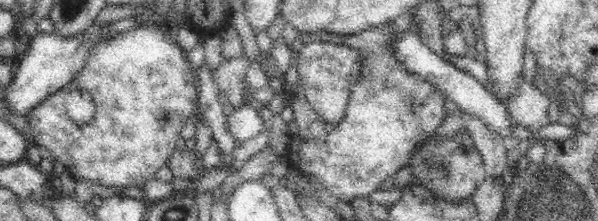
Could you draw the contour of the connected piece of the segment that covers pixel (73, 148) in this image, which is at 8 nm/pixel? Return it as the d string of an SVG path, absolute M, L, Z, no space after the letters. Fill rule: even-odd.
M159 24L118 34L94 50L86 68L68 87L41 100L27 112L29 144L45 148L50 152L49 159L60 162L76 181L106 187L141 188L147 180L154 178L159 168L167 166L167 160L177 149L176 142L186 119L198 115L199 82L185 58L182 48L170 42L165 28ZM76 87L87 90L93 104L92 116L83 125L72 121L66 107L68 94Z

